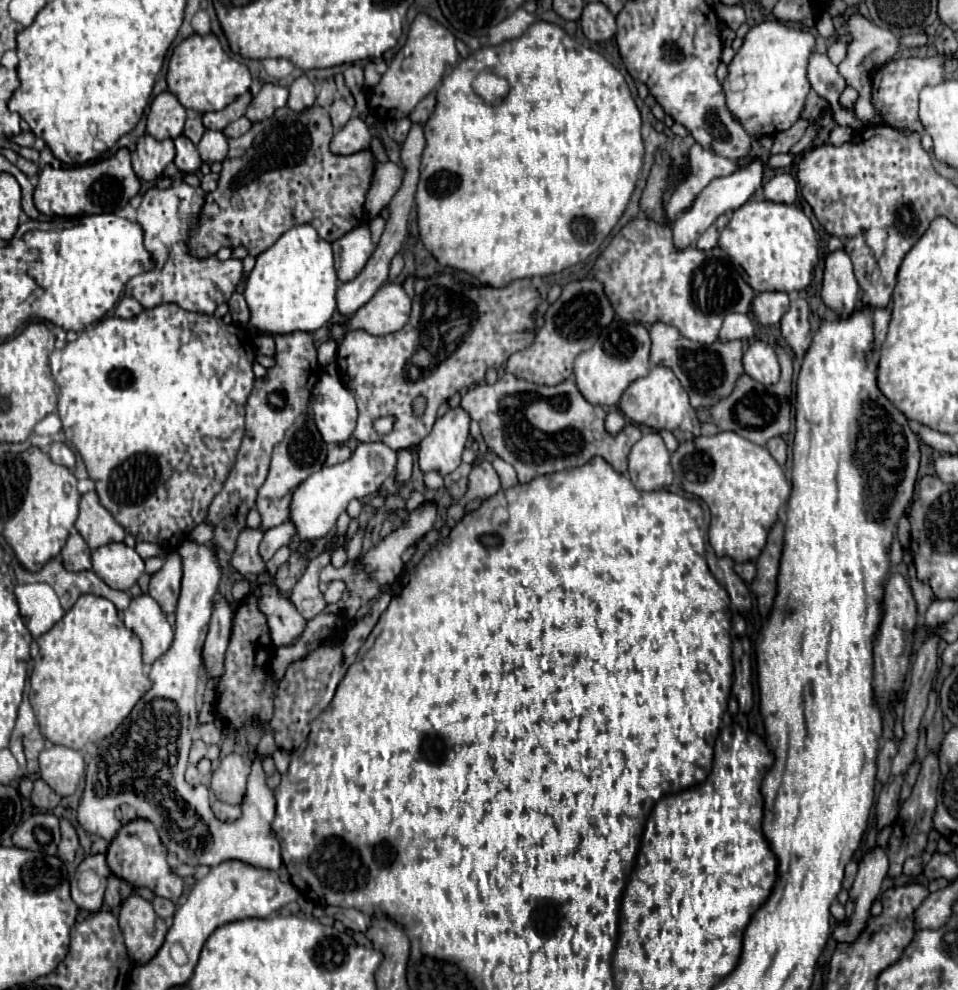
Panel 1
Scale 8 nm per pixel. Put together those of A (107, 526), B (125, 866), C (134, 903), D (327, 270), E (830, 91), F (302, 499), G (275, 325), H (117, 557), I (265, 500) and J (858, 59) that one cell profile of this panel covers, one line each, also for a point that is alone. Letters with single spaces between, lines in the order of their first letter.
A
B
C
D G
E
F
H
I
J

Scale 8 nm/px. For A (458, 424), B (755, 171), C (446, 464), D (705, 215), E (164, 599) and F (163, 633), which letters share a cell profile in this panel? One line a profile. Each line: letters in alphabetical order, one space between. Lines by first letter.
A C
B D
E
F

